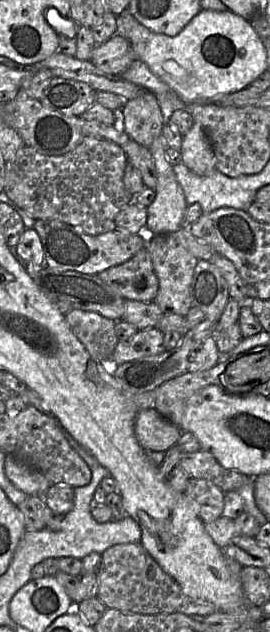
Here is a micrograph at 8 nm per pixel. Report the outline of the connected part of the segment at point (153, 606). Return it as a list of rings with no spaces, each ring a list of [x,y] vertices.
[[[140,543],[118,544],[101,554],[101,564],[97,572],[99,599],[107,608],[125,614],[171,614],[187,616],[208,616],[218,612],[218,608],[204,599],[185,595],[180,585],[168,575]]]

